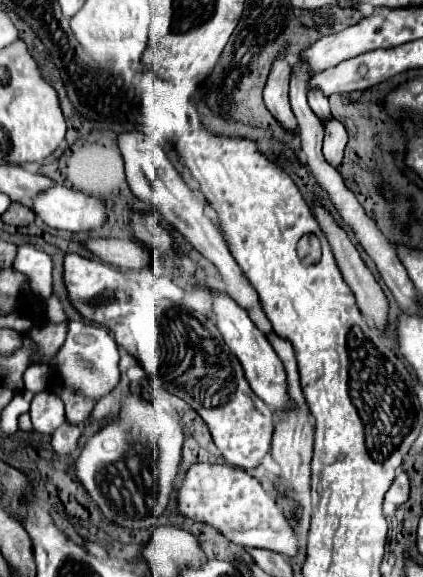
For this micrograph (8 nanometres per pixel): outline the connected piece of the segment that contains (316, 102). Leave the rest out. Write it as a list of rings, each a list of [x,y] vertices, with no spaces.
[[[320,90],[308,92],[308,104],[310,104],[310,108],[314,110],[314,114],[316,114],[320,120],[332,118],[330,106],[328,106],[328,96],[324,96]]]

